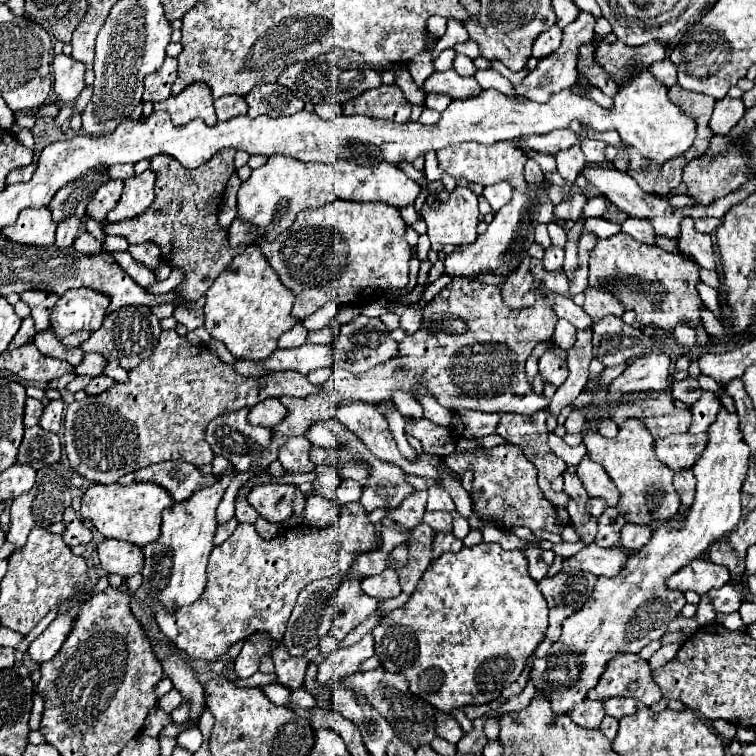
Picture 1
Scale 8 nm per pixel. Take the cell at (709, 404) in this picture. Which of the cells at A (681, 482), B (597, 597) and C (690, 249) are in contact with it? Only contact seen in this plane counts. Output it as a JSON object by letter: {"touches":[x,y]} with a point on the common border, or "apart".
{"A":"apart","B":{"touches":[715,419]},"C":"apart"}

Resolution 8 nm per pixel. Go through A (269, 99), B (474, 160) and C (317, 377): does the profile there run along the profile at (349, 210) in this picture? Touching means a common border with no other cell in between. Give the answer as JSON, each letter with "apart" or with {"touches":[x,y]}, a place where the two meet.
{"A":"apart","B":"apart","C":"apart"}

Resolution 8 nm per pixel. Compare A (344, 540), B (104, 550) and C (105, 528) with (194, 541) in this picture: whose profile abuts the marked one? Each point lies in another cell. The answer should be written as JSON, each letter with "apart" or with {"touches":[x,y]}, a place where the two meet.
{"A":{"touches":[196,599]},"B":{"touches":[144,559]},"C":{"touches":[160,525]}}

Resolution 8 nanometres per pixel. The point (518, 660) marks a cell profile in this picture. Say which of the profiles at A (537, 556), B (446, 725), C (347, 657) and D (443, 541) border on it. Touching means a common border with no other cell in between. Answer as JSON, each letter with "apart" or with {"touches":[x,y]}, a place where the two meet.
{"A":{"touches":[526,566]},"B":{"touches":[443,711]},"C":{"touches":[373,643]},"D":{"touches":[447,551]}}

